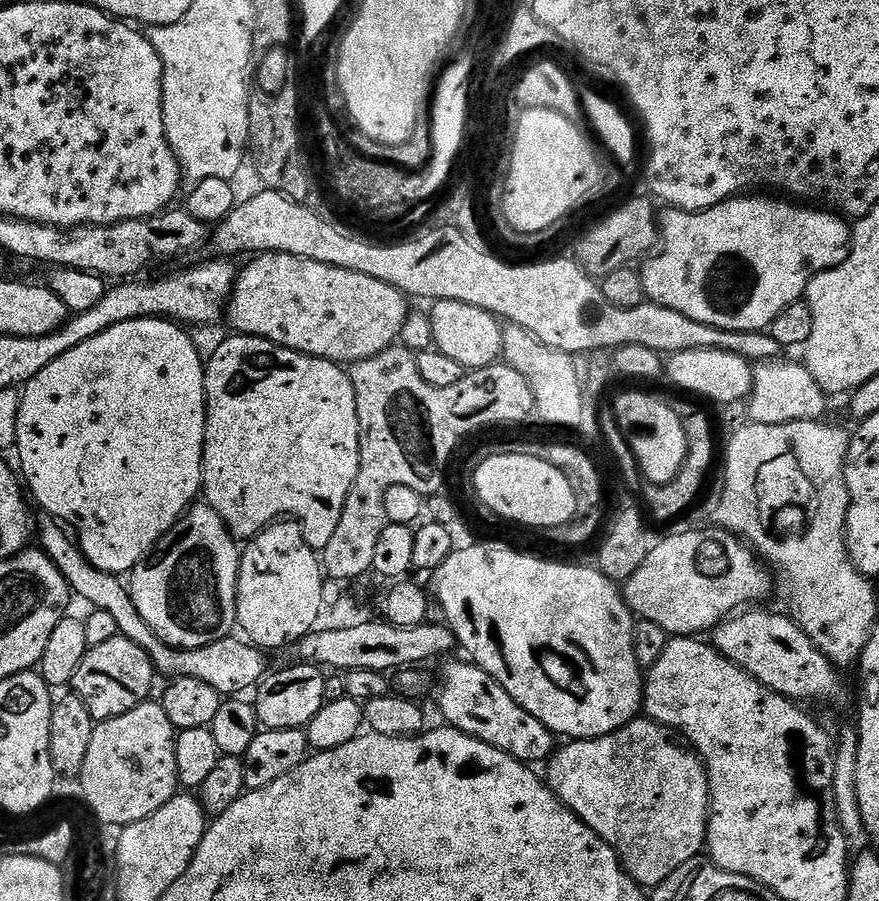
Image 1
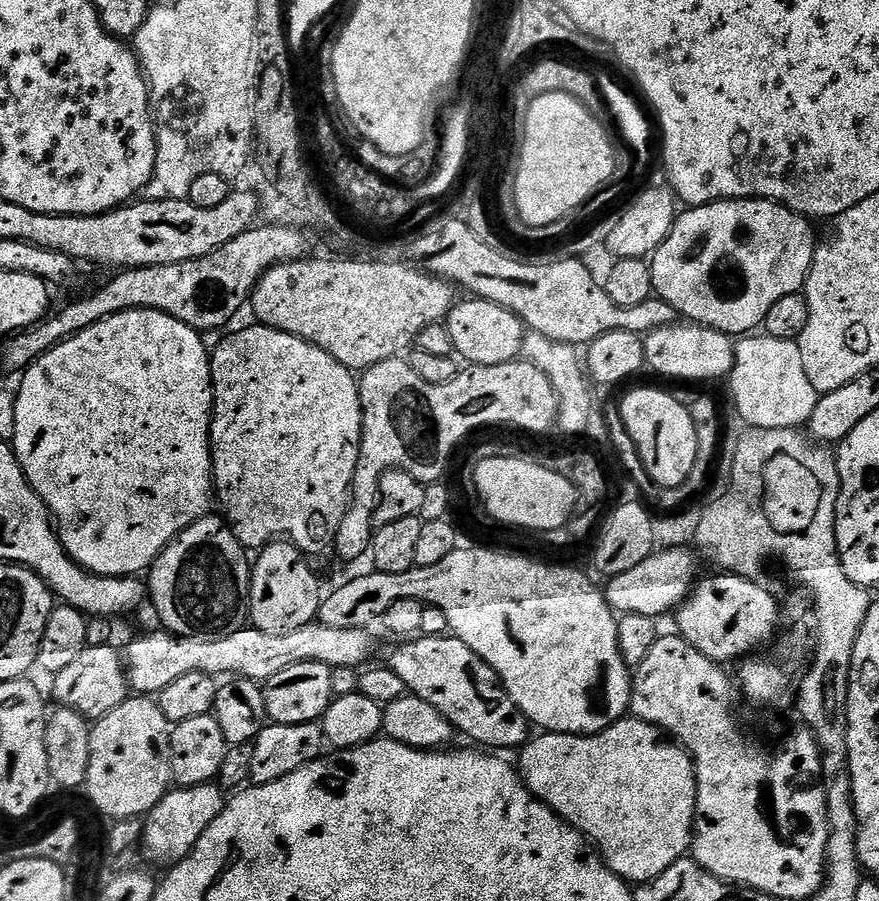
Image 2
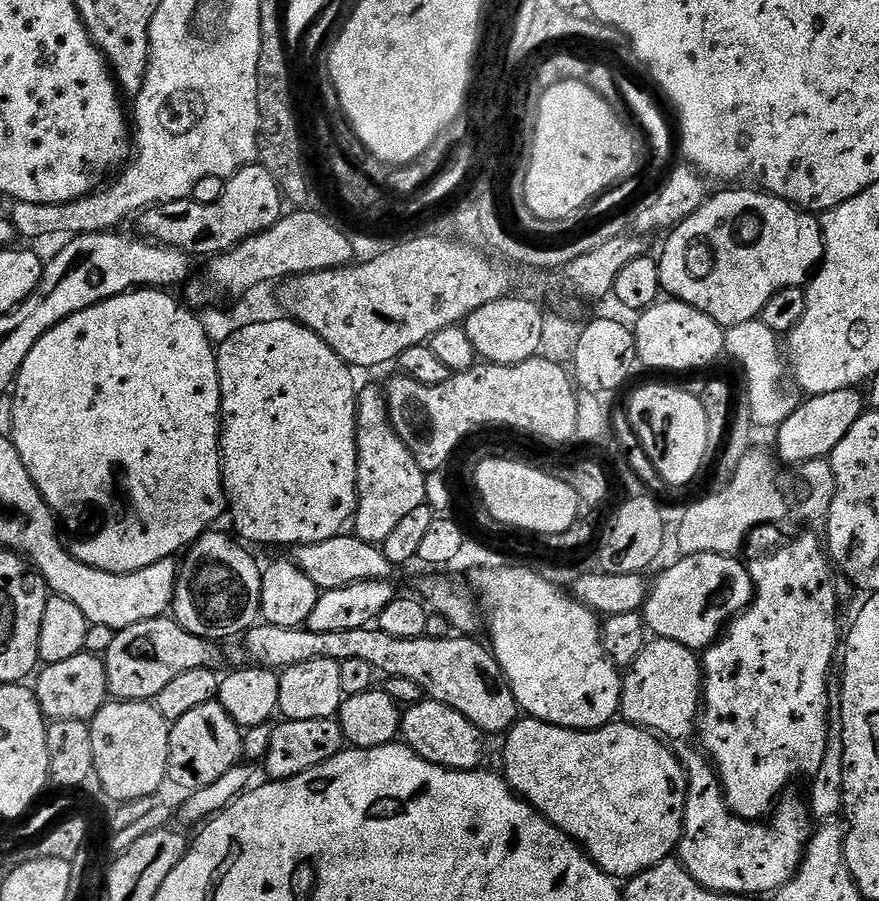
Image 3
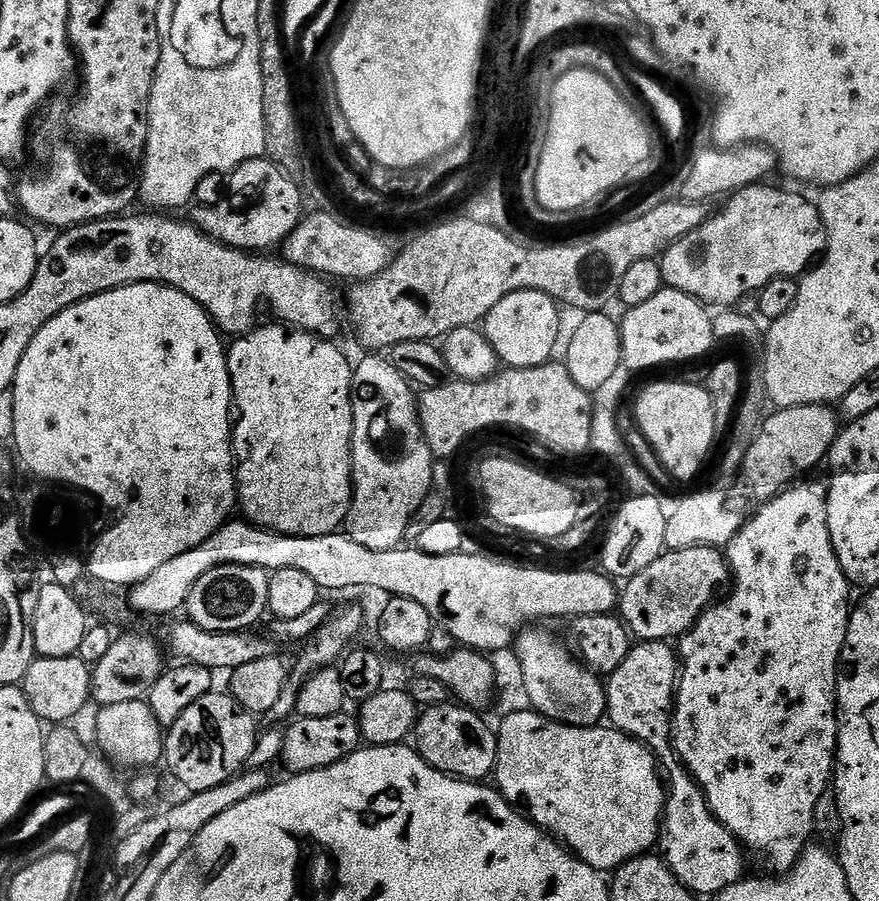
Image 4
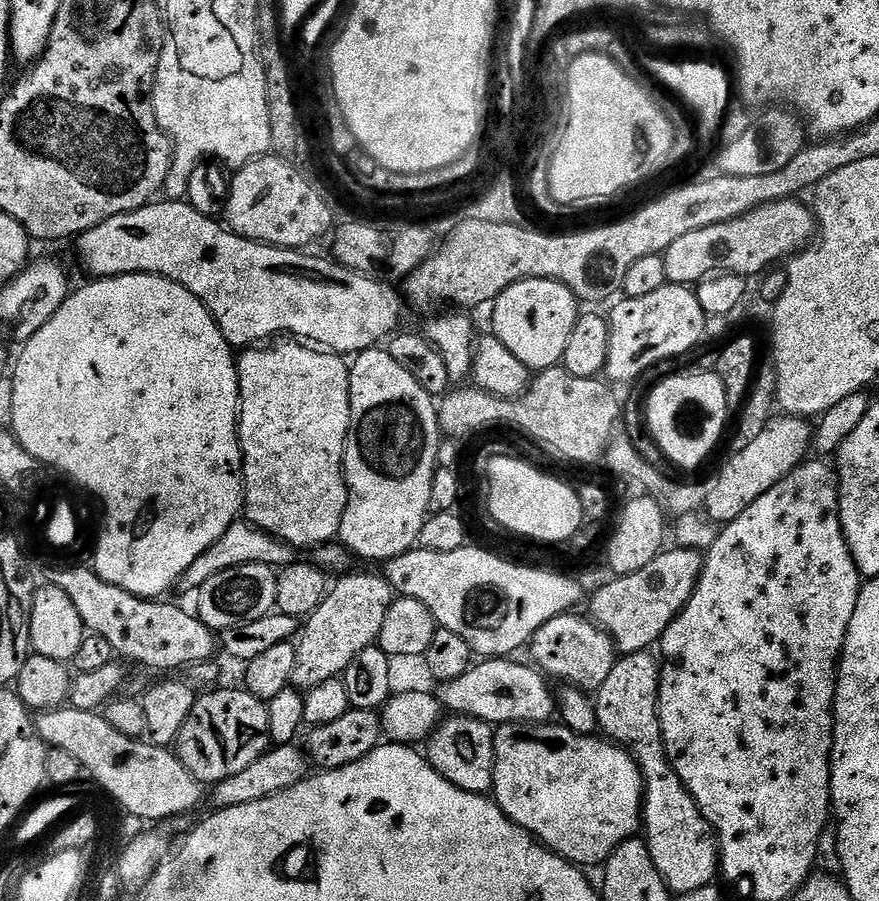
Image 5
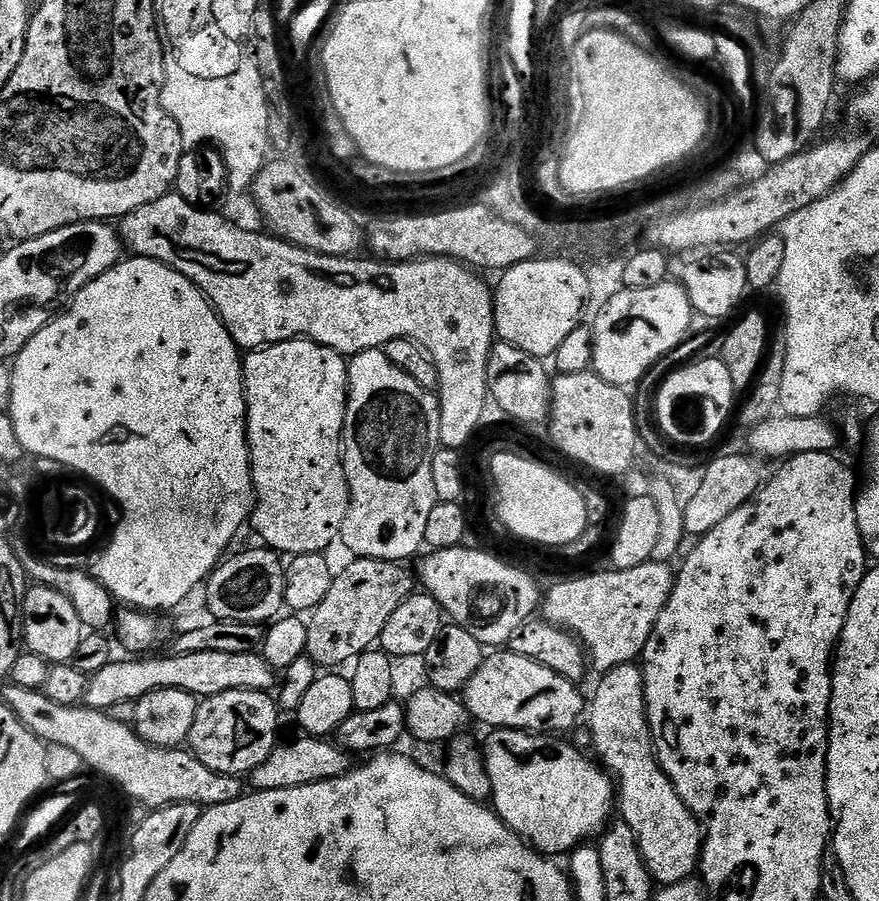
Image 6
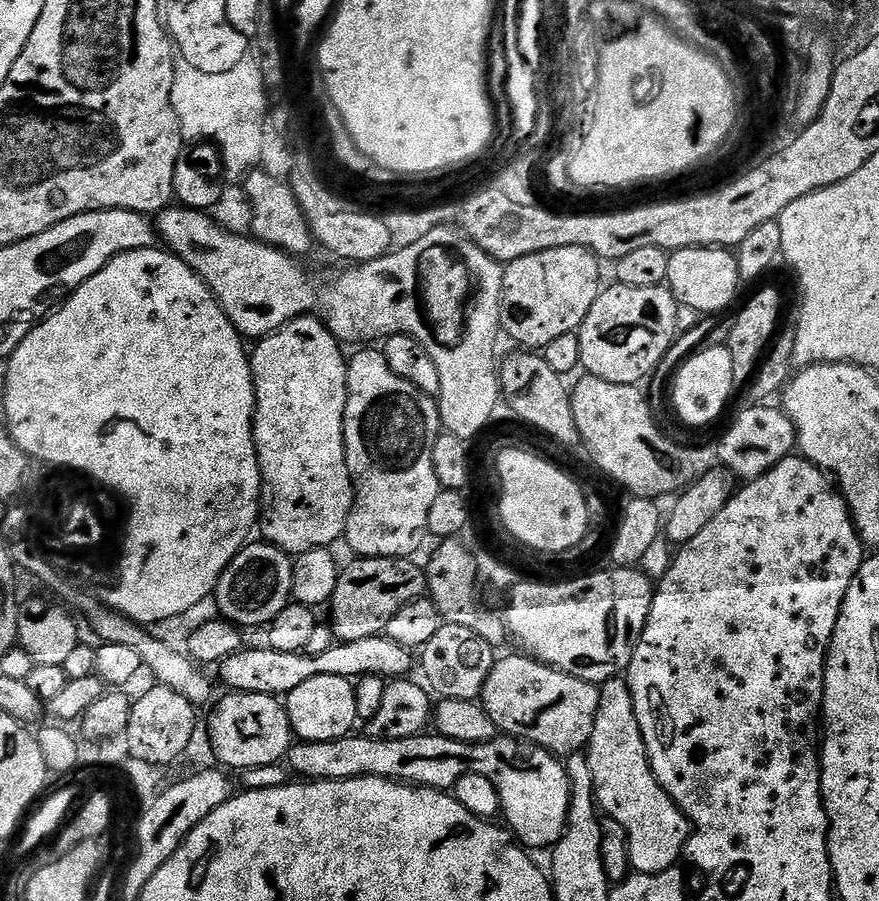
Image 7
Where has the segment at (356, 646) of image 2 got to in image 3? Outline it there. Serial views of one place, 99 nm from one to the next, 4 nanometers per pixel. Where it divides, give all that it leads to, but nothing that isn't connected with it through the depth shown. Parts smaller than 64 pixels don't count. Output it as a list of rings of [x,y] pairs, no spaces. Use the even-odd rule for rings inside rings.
[[[171,615],[150,618],[146,622],[134,622],[134,626],[119,629],[110,642],[110,650],[104,653],[104,669],[108,683],[108,695],[116,702],[152,702],[173,678],[186,674],[186,670],[203,668],[219,669],[224,652],[215,640],[198,638],[190,634]]]

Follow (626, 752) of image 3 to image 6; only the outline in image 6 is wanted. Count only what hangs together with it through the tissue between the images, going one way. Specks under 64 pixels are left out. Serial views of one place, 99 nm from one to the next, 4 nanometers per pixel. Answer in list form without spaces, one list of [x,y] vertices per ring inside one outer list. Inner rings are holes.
[[[497,728],[487,735],[488,741],[483,741],[482,751],[490,774],[494,811],[503,818],[506,826],[510,826],[510,830],[517,832],[537,852],[549,858],[560,858],[563,852],[564,856],[581,845],[595,841],[608,827],[614,816],[618,793],[611,775],[595,759],[580,752],[567,739],[552,734]]]

